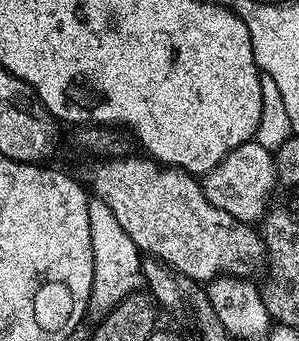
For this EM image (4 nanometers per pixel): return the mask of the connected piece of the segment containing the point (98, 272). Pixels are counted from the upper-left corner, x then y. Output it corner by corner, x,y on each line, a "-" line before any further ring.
93,195
87,207
87,223
91,227
91,255
93,256
93,295
92,304
112,307
122,301
128,293
134,292
142,284
141,250
131,243
131,235
123,231
119,219
115,219
115,211
103,203
103,199

